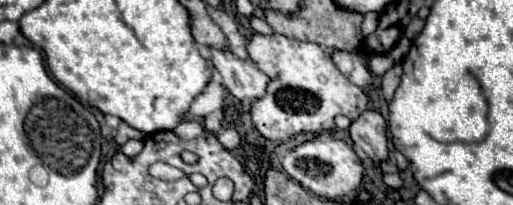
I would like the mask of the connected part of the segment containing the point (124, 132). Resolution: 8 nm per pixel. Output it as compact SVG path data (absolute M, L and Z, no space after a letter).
M122 122L122 124L120 124L120 128L118 128L118 134L116 134L116 142L122 146L122 144L124 144L124 142L128 142L130 138L144 140L144 138L146 138L146 134L144 134L144 132L140 132L140 130L136 130L136 128L132 128L132 126L128 126L126 122Z

